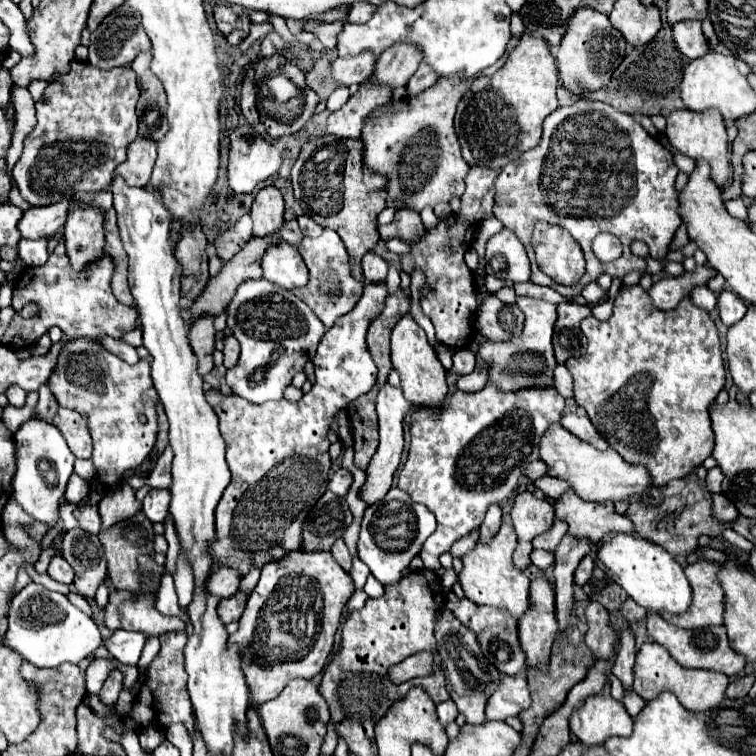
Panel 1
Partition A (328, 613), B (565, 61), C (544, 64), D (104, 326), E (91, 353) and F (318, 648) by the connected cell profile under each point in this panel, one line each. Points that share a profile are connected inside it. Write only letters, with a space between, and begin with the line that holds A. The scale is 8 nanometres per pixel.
A F
B
C
D
E

